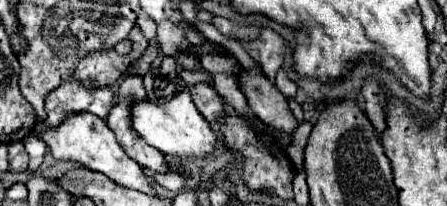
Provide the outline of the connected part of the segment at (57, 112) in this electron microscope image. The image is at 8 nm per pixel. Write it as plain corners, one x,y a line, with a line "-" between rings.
63,82
63,86
55,88
47,98
45,98
45,126
55,128
59,126
69,114
79,114
79,112
91,112
99,116
103,122
107,122
107,114
113,106
115,94
109,88
91,88
87,90
79,82

